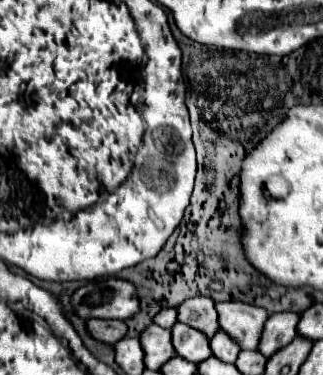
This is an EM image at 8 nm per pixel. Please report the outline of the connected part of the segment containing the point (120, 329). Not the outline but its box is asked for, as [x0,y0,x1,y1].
[87,319,127,345]

